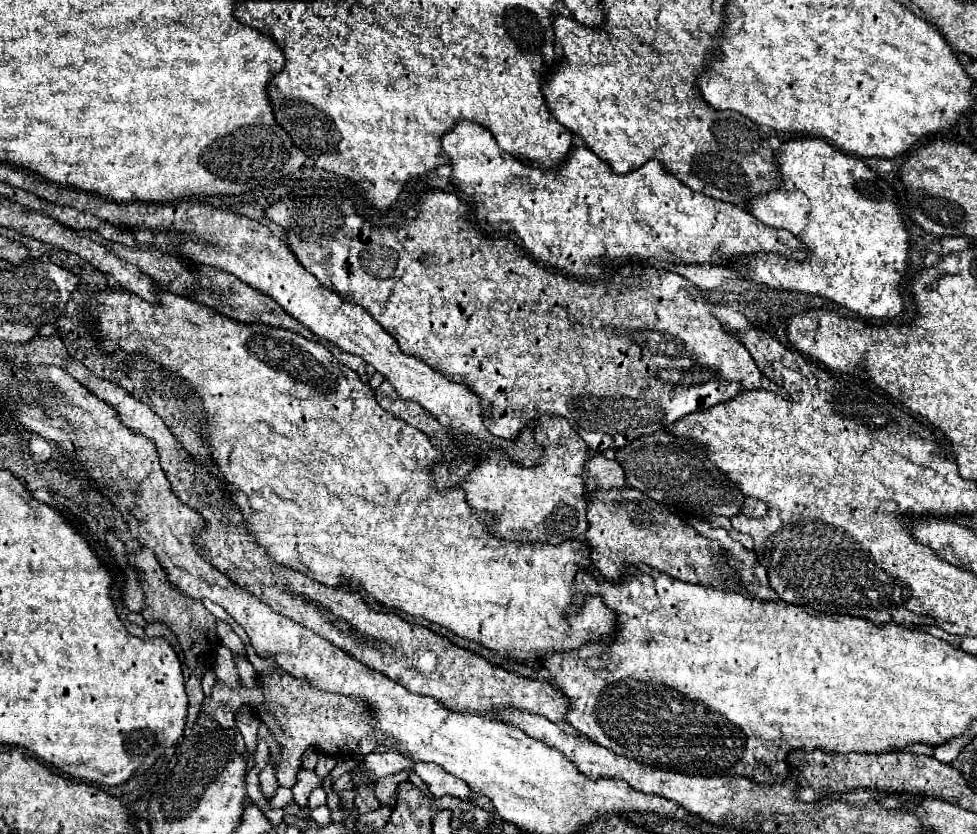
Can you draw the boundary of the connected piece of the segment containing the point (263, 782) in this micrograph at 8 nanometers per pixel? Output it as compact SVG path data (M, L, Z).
M270 764L260 770L258 780L260 780L260 790L262 790L264 798L272 798L276 788L278 788L278 782L276 782L276 776L274 776L274 768Z

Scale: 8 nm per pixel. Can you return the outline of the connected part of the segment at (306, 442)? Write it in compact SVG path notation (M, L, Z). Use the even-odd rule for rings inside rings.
M106 288L100 292L100 302L90 302L88 308L92 316L96 316L96 330L98 336L102 338L102 350L114 352L122 350L128 354L142 354L152 358L156 364L162 364L164 370L176 372L182 380L188 382L188 388L200 398L200 406L206 412L206 426L202 428L202 436L206 438L206 444L210 448L210 454L222 472L226 480L226 488L230 494L232 504L236 510L242 514L242 520L246 524L246 530L256 538L260 546L268 550L268 554L284 564L290 566L298 572L308 574L316 582L328 584L328 586L338 586L342 578L350 580L356 578L362 584L362 596L364 590L366 594L372 594L380 604L400 610L408 616L422 616L428 622L434 622L438 626L448 628L450 632L478 642L490 650L496 650L500 656L510 658L510 660L528 660L536 662L540 654L544 656L548 650L562 652L562 650L572 650L580 648L582 644L594 642L594 640L608 640L616 628L616 614L608 610L608 606L600 600L600 596L586 596L582 606L574 606L572 598L576 596L574 592L574 576L578 566L580 568L592 568L592 562L588 558L588 546L582 546L578 542L562 542L560 546L552 544L530 544L530 542L510 542L510 540L500 540L488 534L488 524L492 523L492 515L486 513L478 514L476 510L470 510L464 492L454 488L454 490L436 490L434 480L432 480L432 466L434 462L440 460L440 454L436 448L430 444L428 436L414 426L406 424L404 420L394 418L388 414L374 396L374 390L368 384L362 384L360 376L350 370L348 366L340 364L330 350L326 350L322 344L314 340L306 340L300 334L294 334L284 328L272 328L264 324L246 324L238 322L232 318L220 318L214 308L208 308L206 304L194 302L190 298L178 296L178 294L158 294L158 302L146 302L138 298L136 294L128 294L128 290L112 290Z

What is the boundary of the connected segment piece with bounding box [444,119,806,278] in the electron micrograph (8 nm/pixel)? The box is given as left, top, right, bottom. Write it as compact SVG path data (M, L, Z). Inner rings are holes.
M467 119L459 120L450 132L444 134L444 152L450 158L452 184L476 202L476 224L486 232L494 232L502 224L508 224L510 230L514 230L522 238L526 250L536 260L542 260L566 274L600 278L604 272L618 272L624 264L628 266L634 260L646 260L648 264L656 264L656 260L666 264L722 264L732 256L752 254L758 250L788 254L800 260L806 258L802 246L794 246L788 250L788 244L800 244L800 240L788 230L764 226L760 220L738 206L716 202L714 198L696 194L694 190L678 182L672 174L668 174L656 160L648 160L642 168L634 172L614 174L610 166L602 162L592 150L572 146L568 156L560 162L558 170L538 170L524 166L518 158L512 158L512 154L510 160L504 160L494 136L480 124Z

